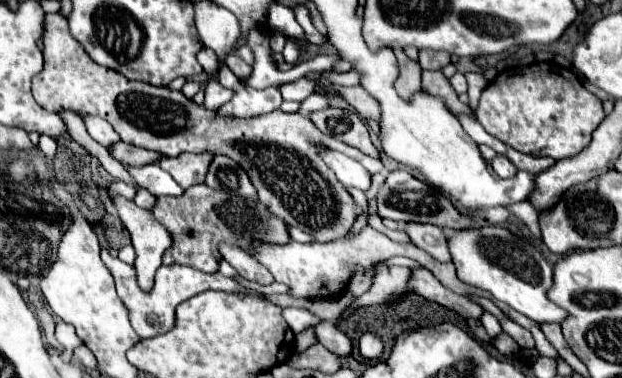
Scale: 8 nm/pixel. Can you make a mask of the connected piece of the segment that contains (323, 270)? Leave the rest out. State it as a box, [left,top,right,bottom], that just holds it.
[238,226,557,358]

